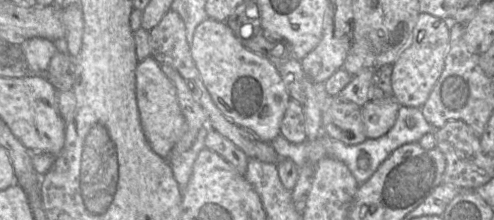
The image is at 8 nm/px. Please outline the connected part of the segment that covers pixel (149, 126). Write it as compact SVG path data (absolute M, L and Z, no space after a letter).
M153 57L139 61L135 77L136 99L144 134L153 151L167 158L185 131L185 118L178 102L176 86Z

